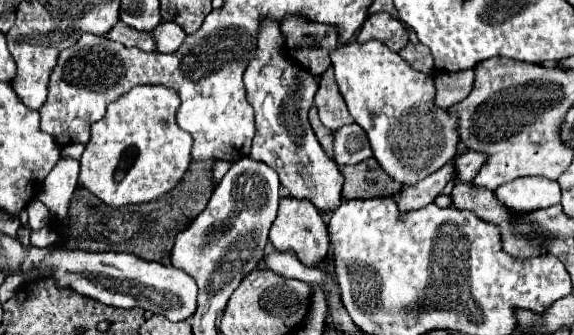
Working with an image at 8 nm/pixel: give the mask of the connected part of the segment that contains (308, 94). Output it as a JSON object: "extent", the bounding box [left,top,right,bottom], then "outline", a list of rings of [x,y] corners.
{"extent":[245,17,343,211],"outline":[[[269,17],[261,19],[259,45],[255,59],[245,71],[245,87],[247,101],[255,109],[257,125],[249,157],[273,167],[279,173],[281,185],[289,191],[291,197],[305,197],[319,211],[337,209],[341,203],[343,175],[337,163],[323,153],[307,119],[307,111],[313,105],[319,79],[285,53],[285,41],[279,21],[273,21]]]}

